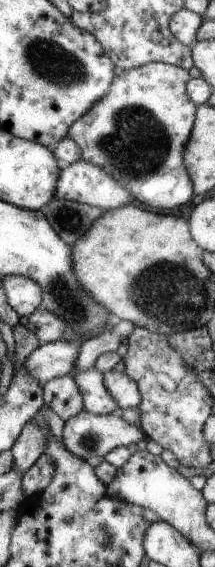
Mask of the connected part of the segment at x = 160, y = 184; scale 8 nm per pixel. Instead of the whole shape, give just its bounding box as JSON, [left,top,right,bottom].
[67,62,198,211]

